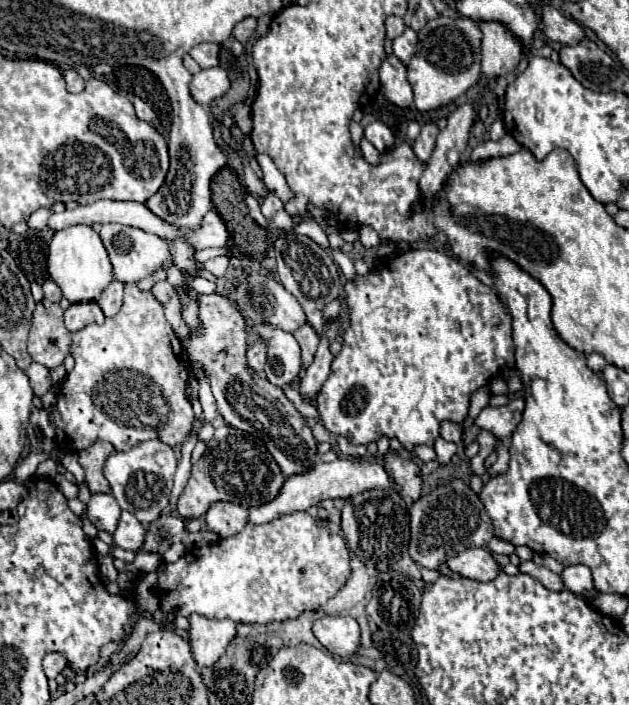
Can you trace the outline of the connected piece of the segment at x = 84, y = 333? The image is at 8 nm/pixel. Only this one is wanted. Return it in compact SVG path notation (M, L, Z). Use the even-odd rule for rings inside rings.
M134 283L124 285L124 301L126 305L102 325L88 325L72 335L72 357L76 363L62 383L52 412L56 441L62 452L77 453L94 445L94 441L108 441L116 451L132 449L148 439L160 439L162 443L176 447L194 431L196 417L192 403L186 397L186 381L190 375L188 361L184 359L182 365L182 343L166 321L164 307L150 291L140 291Z

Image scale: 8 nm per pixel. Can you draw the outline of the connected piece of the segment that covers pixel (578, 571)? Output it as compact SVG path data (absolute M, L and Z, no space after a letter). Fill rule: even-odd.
M570 565L562 571L562 581L568 591L582 597L598 597L600 591L594 587L592 571L586 565Z

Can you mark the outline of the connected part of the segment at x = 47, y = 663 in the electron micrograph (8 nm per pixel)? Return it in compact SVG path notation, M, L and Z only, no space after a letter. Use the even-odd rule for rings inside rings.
M48 653L44 657L44 673L48 679L56 679L56 675L68 665L68 659L62 653Z

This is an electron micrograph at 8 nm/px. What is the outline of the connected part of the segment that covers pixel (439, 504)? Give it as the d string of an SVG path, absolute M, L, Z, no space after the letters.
M460 479L432 489L410 507L410 531L412 537L408 553L416 565L424 569L438 569L450 557L462 553L464 549L484 547L494 537L490 517L486 515L482 501Z

